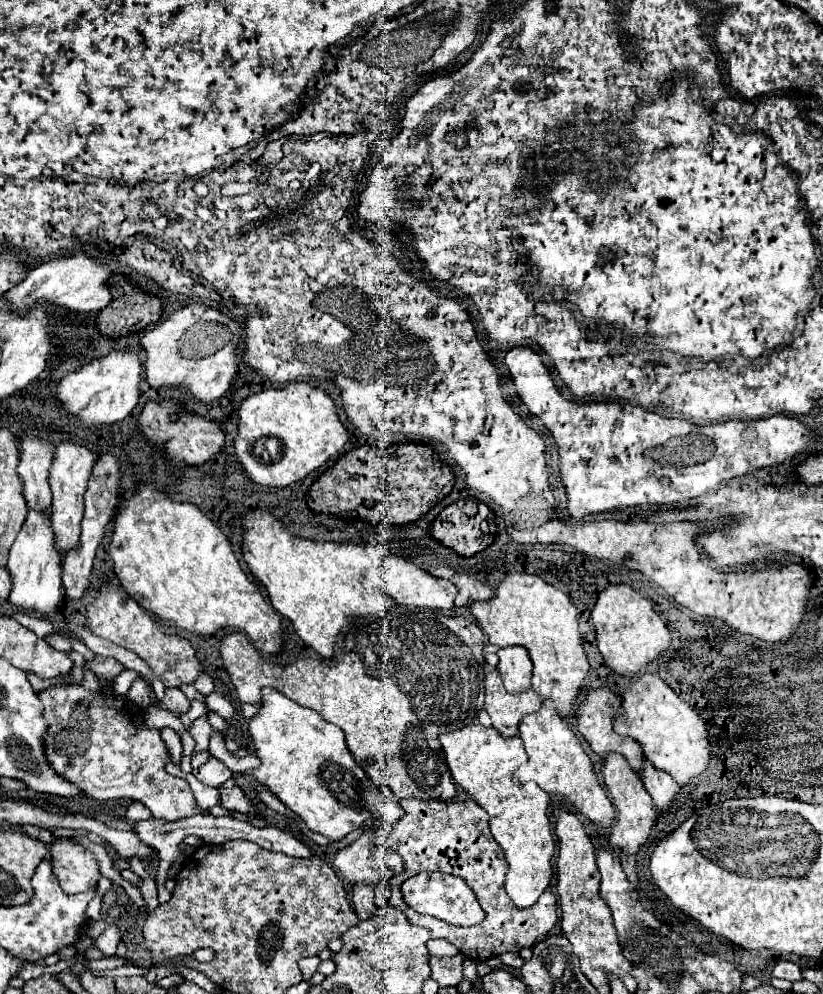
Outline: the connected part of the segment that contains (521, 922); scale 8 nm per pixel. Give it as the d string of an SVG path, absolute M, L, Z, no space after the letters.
M483 840L483 844L479 844L479 848L475 848L475 856L459 856L459 876L467 882L467 886L473 888L477 900L483 902L483 910L487 912L487 920L483 920L483 924L477 924L471 928L471 932L465 932L463 928L453 928L445 922L439 922L431 916L423 916L415 910L411 910L407 914L411 924L417 926L425 926L431 930L433 938L445 938L451 944L457 946L457 950L465 956L471 956L471 960L487 960L491 956L499 956L503 952L517 952L519 948L529 948L533 946L541 936L545 936L557 922L557 900L553 896L553 892L547 888L537 904L533 904L531 908L517 908L505 888L503 888L503 880L505 880L505 872L507 872L507 860L505 860L505 852L503 848L499 848L499 844L495 840Z

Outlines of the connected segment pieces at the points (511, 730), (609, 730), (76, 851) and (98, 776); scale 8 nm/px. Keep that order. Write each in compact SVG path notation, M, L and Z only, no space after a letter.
M497 670L487 672L485 676L485 710L489 712L493 726L503 734L503 736L517 736L517 726L519 720L529 714L539 710L541 698L533 688L521 692L521 694L509 694L503 688L501 676Z
M605 686L601 688L591 688L587 690L587 696L583 698L583 702L579 704L577 712L575 712L575 718L577 718L577 730L579 734L589 742L591 750L597 752L599 756L605 756L609 752L619 752L627 758L629 766L639 772L641 766L643 766L643 750L641 746L631 738L631 736L619 736L615 730L613 730L613 714L619 710L619 698Z
M57 838L49 846L49 856L53 864L53 874L67 894L89 890L97 884L101 876L99 864L93 854L81 844L73 844L69 838L65 838L65 842Z
M93 656L93 660L87 660L83 666L83 682L81 684L67 684L67 686L51 686L47 690L39 692L39 698L43 702L43 716L47 718L47 736L45 736L45 758L55 774L75 784L83 796L93 798L97 802L107 800L119 800L129 798L143 802L155 818L161 820L181 820L187 816L207 814L203 810L195 808L193 792L189 788L189 782L183 778L177 778L165 770L165 764L169 760L169 750L161 738L161 730L151 730L145 724L145 708L135 706L131 700L107 694L103 680L113 682L119 672L123 672L123 664L115 662L113 658Z

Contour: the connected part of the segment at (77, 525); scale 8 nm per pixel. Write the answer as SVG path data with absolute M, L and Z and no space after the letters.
M59 442L55 446L55 456L49 468L49 486L53 490L53 504L51 504L51 524L57 534L57 546L61 552L67 552L79 544L81 534L81 520L83 520L83 494L87 488L87 480L91 476L91 468L95 464L97 454L85 444L77 442Z

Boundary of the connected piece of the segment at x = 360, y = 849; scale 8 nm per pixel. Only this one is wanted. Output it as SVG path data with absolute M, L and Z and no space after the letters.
M377 828L365 830L353 844L337 850L333 864L341 872L343 878L349 882L373 882L377 884L379 880L389 880L393 876L391 868L385 866L379 868L375 858L373 858L373 848L377 840Z

